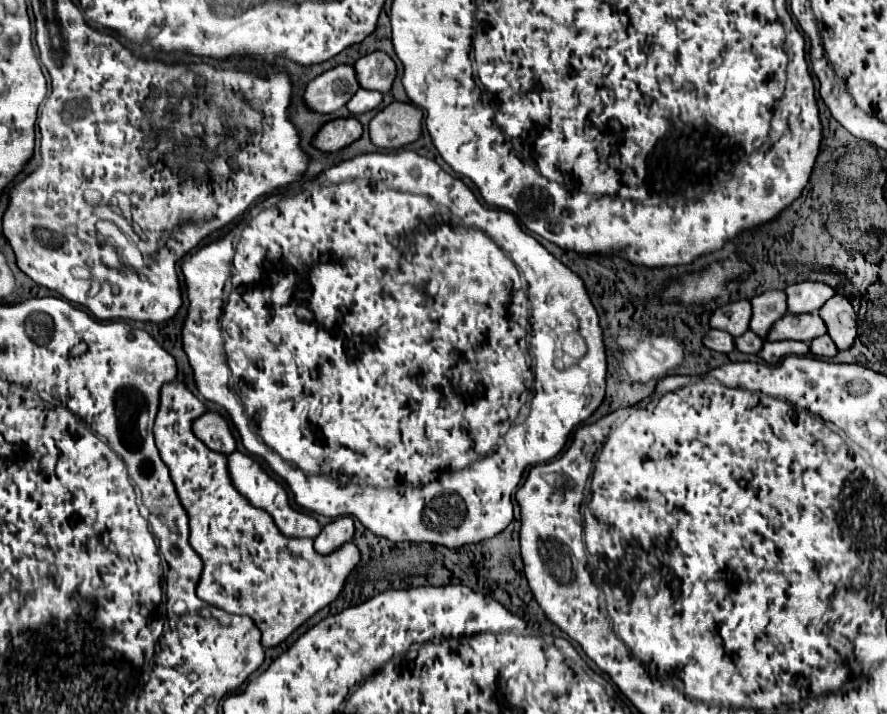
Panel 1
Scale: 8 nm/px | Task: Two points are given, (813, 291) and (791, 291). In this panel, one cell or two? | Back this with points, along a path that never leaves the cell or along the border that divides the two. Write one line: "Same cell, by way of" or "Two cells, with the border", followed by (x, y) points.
Same cell, by way of (793, 290)

